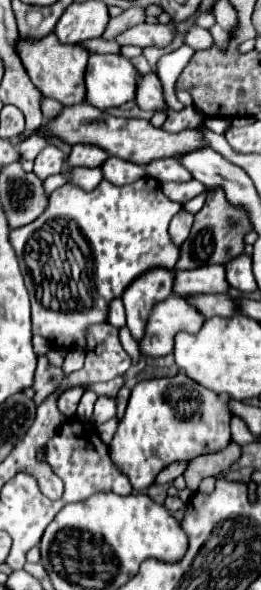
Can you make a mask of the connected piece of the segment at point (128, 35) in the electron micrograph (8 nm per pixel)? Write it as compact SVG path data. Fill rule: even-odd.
M141 23L141 25L129 27L125 33L119 33L115 37L115 41L119 45L139 45L139 47L157 45L157 47L165 47L167 43L171 43L173 37L175 37L175 31L173 31L171 25Z

